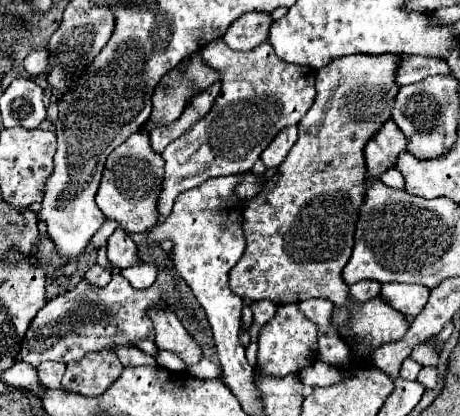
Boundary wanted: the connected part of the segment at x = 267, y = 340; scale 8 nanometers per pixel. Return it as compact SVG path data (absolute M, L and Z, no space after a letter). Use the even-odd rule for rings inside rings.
M296 303L280 305L276 315L260 329L258 337L258 365L262 365L264 375L284 377L288 373L300 373L306 365L312 365L318 357L318 329L316 325L304 317Z

